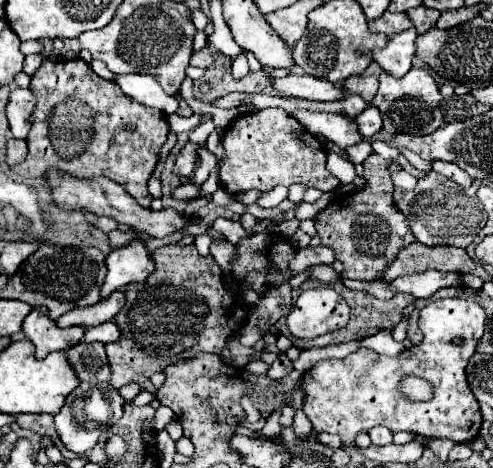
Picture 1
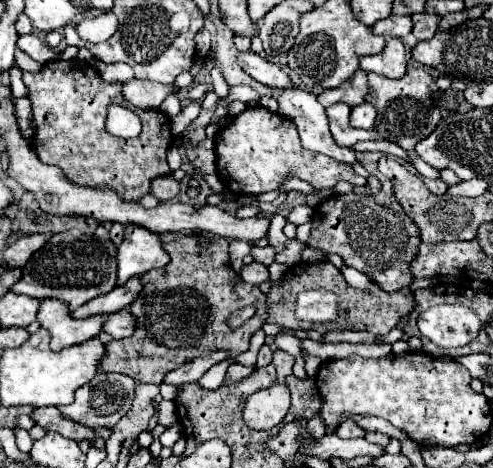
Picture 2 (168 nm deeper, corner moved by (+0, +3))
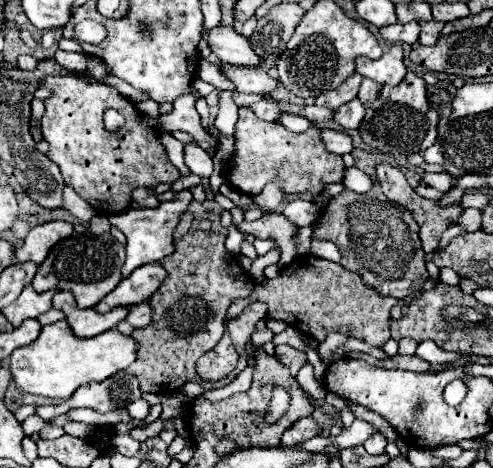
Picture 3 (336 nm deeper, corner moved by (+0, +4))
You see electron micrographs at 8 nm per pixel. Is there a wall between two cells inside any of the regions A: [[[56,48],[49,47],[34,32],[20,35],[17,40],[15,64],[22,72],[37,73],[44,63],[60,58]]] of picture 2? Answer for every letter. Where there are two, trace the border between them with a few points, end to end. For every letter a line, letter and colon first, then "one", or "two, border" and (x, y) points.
A: two, border (16, 48), (26, 52), (41, 66)

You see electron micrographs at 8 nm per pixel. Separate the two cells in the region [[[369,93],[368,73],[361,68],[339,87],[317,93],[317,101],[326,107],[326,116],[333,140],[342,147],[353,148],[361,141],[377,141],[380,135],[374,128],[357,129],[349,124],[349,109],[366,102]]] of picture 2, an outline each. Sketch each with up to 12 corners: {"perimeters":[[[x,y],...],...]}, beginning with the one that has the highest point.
{"perimeters":[[[359,68],[339,87],[318,92],[326,108],[366,102],[368,73]],[[345,103],[327,107],[333,140],[353,148],[361,141],[380,140],[374,128],[362,130],[349,124]]]}

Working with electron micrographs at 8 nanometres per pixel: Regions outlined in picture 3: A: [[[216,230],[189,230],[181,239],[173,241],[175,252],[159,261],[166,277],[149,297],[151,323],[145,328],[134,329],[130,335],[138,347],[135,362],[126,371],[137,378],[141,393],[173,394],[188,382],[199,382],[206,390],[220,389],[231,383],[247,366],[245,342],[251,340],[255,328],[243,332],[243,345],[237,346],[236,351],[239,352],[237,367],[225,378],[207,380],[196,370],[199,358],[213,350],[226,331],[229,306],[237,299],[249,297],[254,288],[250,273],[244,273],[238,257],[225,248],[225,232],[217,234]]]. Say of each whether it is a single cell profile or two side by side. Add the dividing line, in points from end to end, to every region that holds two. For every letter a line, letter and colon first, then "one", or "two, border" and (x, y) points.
A: one

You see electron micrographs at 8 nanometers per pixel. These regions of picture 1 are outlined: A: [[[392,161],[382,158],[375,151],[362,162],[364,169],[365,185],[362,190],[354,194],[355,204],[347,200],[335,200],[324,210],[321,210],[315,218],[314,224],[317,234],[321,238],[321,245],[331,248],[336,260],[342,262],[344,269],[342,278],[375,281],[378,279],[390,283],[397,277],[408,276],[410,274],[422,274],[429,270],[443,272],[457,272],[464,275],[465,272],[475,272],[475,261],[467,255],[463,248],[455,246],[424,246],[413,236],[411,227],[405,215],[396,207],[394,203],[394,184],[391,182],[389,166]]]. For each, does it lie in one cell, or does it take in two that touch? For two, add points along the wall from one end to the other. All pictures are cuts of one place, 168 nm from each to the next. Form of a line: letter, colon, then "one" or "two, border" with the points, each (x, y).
A: two, border (415, 240), (406, 245), (378, 274), (380, 278)

